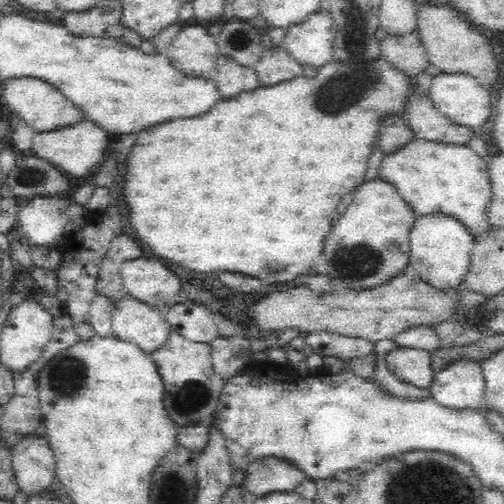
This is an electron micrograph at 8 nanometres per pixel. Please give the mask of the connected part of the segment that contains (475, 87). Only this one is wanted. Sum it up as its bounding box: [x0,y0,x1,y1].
[428,72,490,129]

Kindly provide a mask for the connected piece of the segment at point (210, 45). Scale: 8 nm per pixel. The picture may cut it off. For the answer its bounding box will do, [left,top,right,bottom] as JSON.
[165,23,219,78]

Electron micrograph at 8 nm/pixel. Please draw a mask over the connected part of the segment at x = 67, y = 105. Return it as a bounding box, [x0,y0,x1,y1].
[1,76,86,133]

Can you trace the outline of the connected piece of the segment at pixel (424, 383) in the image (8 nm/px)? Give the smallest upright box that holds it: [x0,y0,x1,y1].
[384,348,434,389]

